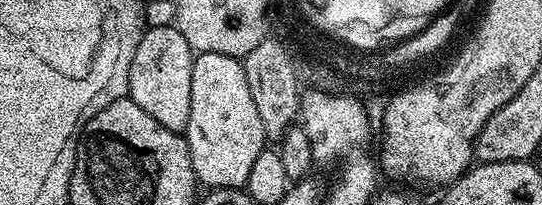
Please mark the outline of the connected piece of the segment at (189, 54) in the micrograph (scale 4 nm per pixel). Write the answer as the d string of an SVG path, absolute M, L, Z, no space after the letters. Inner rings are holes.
M176 25L169 27L150 26L139 41L139 49L135 49L135 57L131 57L131 69L127 80L128 98L143 109L159 125L181 133L189 124L191 117L191 69L195 52L187 45L187 37L179 33Z

